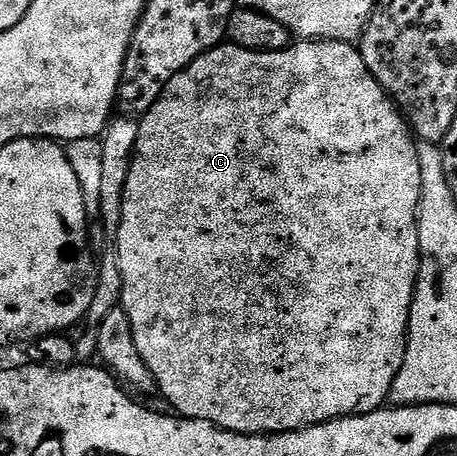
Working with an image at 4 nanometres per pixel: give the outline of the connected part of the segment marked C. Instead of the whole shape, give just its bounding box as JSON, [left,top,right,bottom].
[115,40,421,434]

